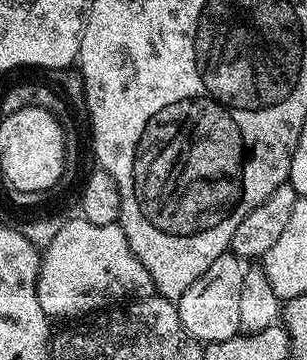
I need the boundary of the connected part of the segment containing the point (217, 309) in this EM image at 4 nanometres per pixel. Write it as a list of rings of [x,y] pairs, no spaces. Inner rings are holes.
[[[232,251],[219,255],[187,291],[175,302],[179,311],[179,319],[183,327],[202,343],[216,343],[226,341],[241,333],[239,319],[239,299],[242,297],[244,275],[247,265],[240,257],[236,257]]]

